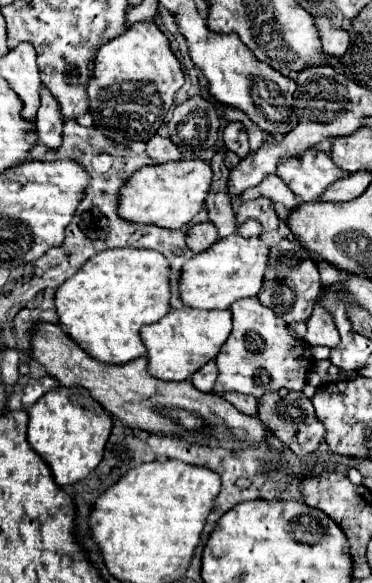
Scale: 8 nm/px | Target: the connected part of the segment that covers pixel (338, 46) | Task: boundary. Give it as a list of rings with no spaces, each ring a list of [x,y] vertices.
[[[318,16],[316,28],[320,30],[324,50],[332,56],[344,56],[344,52],[348,50],[348,44],[350,44],[348,32],[342,28],[336,28],[328,16]]]

